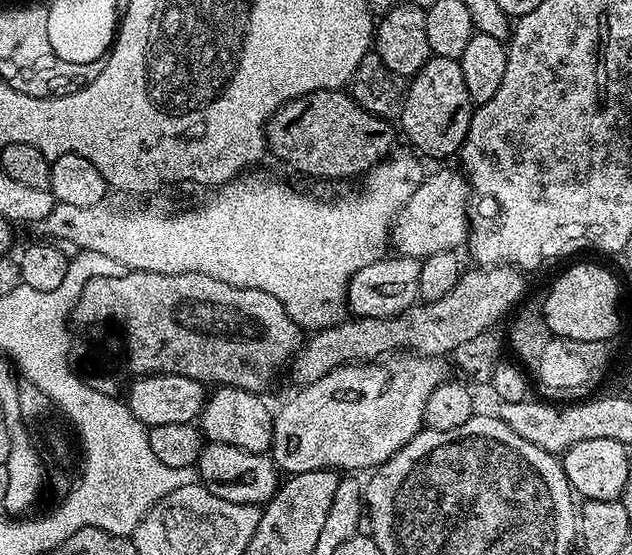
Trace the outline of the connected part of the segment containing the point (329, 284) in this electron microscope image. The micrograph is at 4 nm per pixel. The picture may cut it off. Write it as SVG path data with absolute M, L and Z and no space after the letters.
M393 153L379 161L363 175L364 190L337 202L319 202L308 194L299 194L280 182L267 182L245 172L239 178L225 182L215 191L213 198L205 200L193 210L181 214L155 214L152 210L123 210L116 202L105 200L90 208L78 208L75 204L56 203L54 212L38 223L38 230L52 234L53 239L71 240L80 250L93 250L126 264L129 270L185 274L198 272L214 276L238 288L250 288L270 292L282 308L294 319L297 326L308 332L334 326L346 314L348 279L366 264L374 264L385 257L390 242L392 223L396 214L414 196L422 173L416 167L417 155Z

